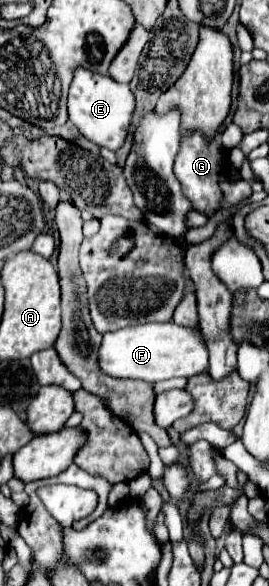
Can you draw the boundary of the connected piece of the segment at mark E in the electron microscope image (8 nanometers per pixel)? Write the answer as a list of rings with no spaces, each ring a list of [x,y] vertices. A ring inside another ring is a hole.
[[[77,67],[69,87],[67,109],[69,109],[69,121],[79,129],[83,137],[87,137],[89,141],[101,147],[117,151],[125,141],[131,113],[135,109],[135,99],[129,85],[117,83],[109,79],[109,75],[101,75],[85,67]]]

